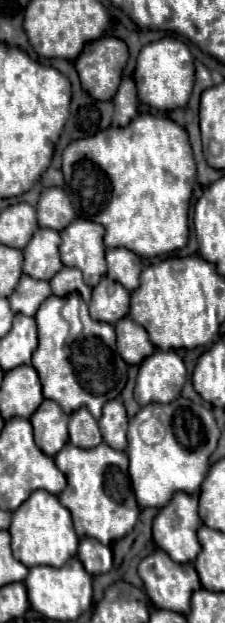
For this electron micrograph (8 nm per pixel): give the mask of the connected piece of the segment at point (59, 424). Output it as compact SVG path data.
M44 400L30 416L30 422L34 426L36 446L42 448L44 454L54 456L68 442L68 416L62 412L58 402Z

